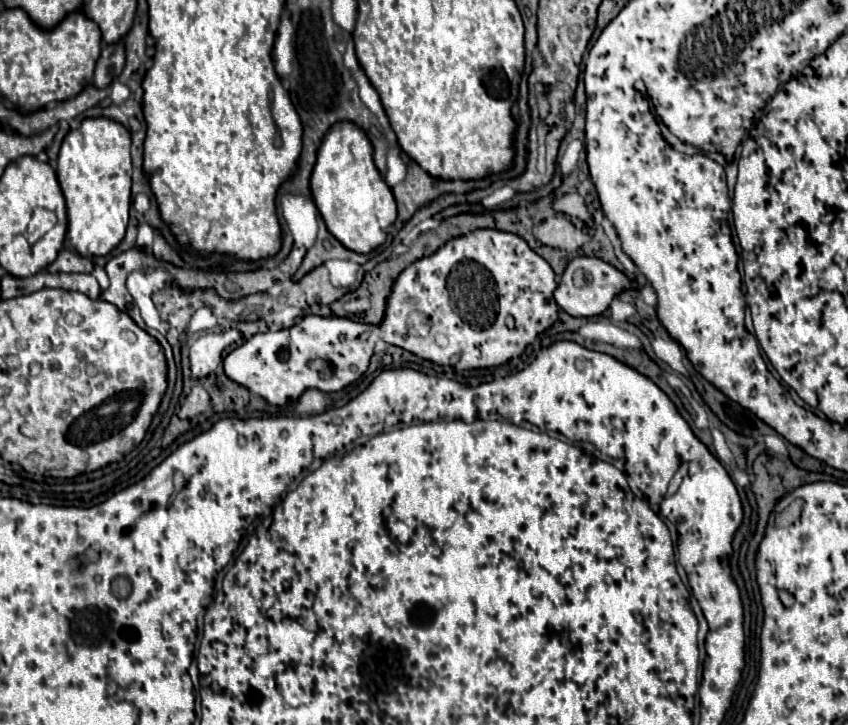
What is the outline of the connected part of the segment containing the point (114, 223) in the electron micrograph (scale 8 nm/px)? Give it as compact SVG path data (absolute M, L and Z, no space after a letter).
M98 116L84 118L78 128L70 130L60 146L58 156L58 182L66 198L68 210L68 240L80 256L106 256L122 238L128 226L130 210L130 184L132 184L132 160L130 160L130 130L120 122Z

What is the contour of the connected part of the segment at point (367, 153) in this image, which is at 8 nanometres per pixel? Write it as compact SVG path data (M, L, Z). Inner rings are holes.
M338 122L338 126L330 126L326 138L322 138L322 146L318 148L316 164L310 178L310 190L312 190L314 204L318 206L320 216L324 218L330 234L354 252L366 254L376 246L380 246L386 240L388 226L396 220L396 202L392 190L390 186L386 186L386 180L382 178L382 174L374 164L374 148L370 146L366 132L358 130L354 122Z

